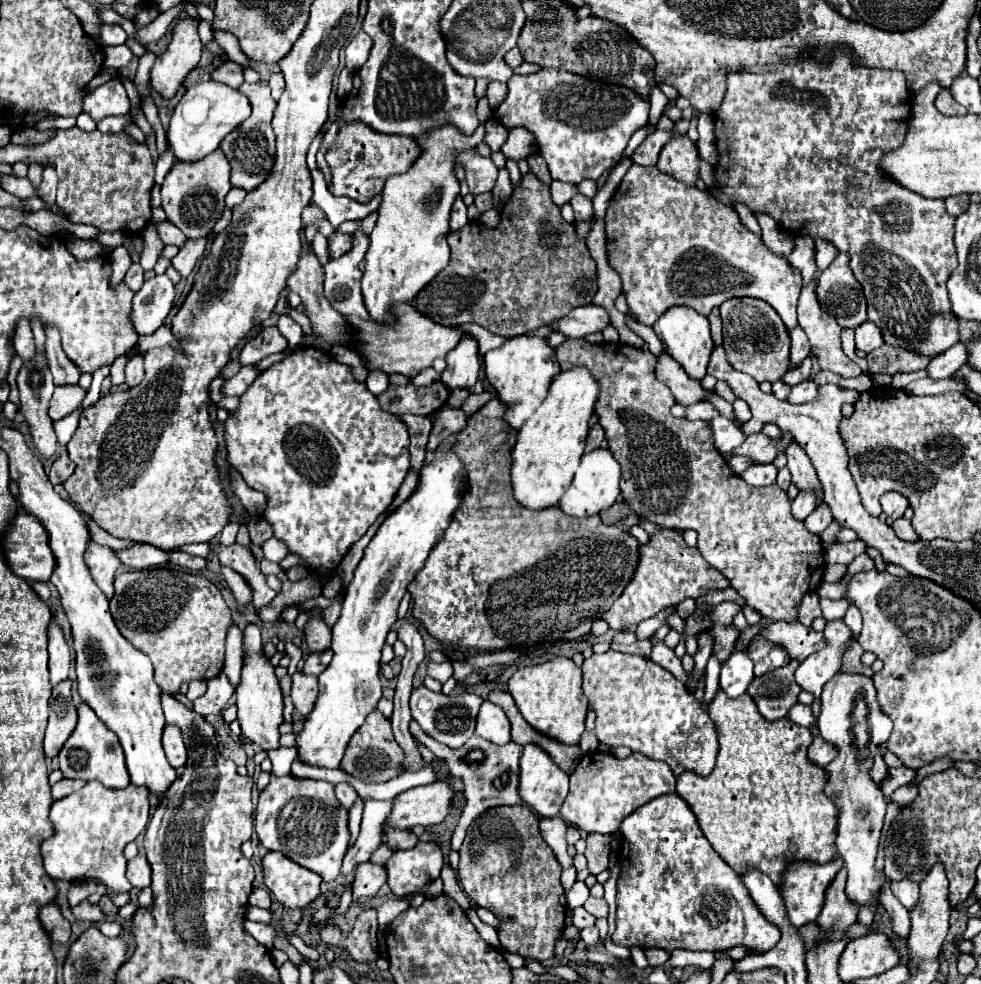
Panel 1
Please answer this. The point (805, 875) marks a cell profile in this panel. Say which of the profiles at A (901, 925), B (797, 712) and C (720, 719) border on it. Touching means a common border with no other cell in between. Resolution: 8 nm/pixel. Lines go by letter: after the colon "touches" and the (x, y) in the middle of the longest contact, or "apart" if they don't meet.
A: apart
B: apart
C: touches (804, 861)

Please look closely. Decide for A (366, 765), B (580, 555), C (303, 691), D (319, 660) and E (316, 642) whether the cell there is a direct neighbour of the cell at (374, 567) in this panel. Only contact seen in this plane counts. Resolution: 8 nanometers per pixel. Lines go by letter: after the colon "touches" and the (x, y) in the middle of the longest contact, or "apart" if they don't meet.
A: touches (354, 734)
B: touches (434, 546)
C: touches (316, 697)
D: touches (329, 662)
E: touches (331, 638)

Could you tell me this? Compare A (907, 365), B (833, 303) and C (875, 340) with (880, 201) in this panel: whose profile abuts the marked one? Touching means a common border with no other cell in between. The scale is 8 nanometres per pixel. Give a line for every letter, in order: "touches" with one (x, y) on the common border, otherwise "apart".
A: touches (908, 349)
B: touches (857, 280)
C: touches (877, 327)

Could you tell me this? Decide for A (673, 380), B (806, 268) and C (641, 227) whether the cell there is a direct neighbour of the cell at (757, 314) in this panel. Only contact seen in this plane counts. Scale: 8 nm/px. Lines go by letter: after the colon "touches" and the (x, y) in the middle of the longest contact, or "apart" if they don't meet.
A: apart
B: apart
C: touches (760, 299)

